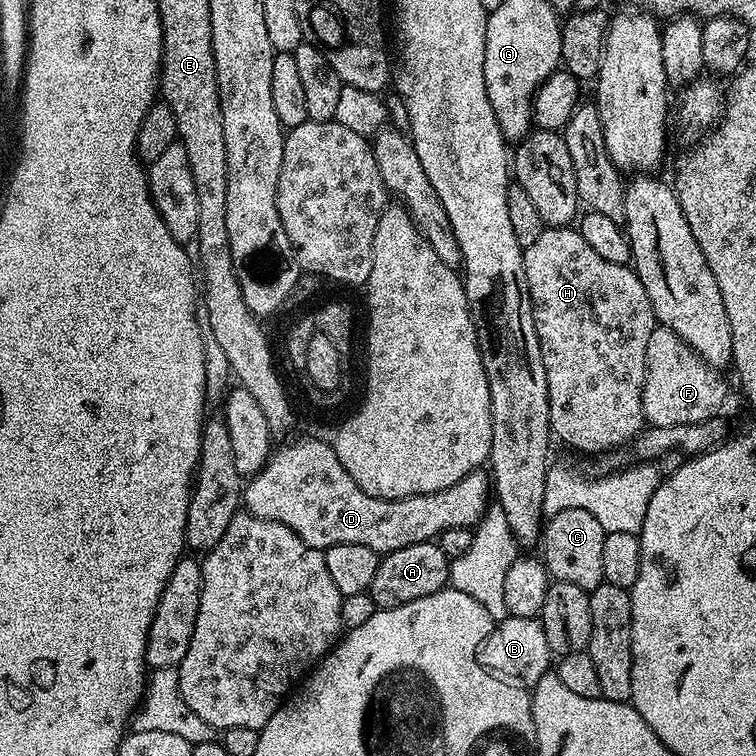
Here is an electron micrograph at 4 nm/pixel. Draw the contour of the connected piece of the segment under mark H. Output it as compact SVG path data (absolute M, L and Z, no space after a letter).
M545 227L542 234L529 248L524 249L524 269L526 270L526 286L532 303L534 314L534 330L538 334L538 346L542 350L542 366L546 366L546 390L550 406L550 426L553 437L557 441L569 444L576 452L608 452L619 444L635 441L644 431L646 421L642 410L642 386L646 370L646 346L650 343L650 334L658 326L656 315L650 306L650 298L646 294L646 286L638 278L638 274L628 264L606 262L586 243L586 238L575 227L550 228Z

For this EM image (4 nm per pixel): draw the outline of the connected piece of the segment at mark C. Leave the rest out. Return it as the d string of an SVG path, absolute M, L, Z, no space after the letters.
M581 508L562 510L554 516L547 517L542 528L542 559L552 580L574 582L582 590L593 592L599 584L604 583L602 574L602 542L605 538L602 522Z

